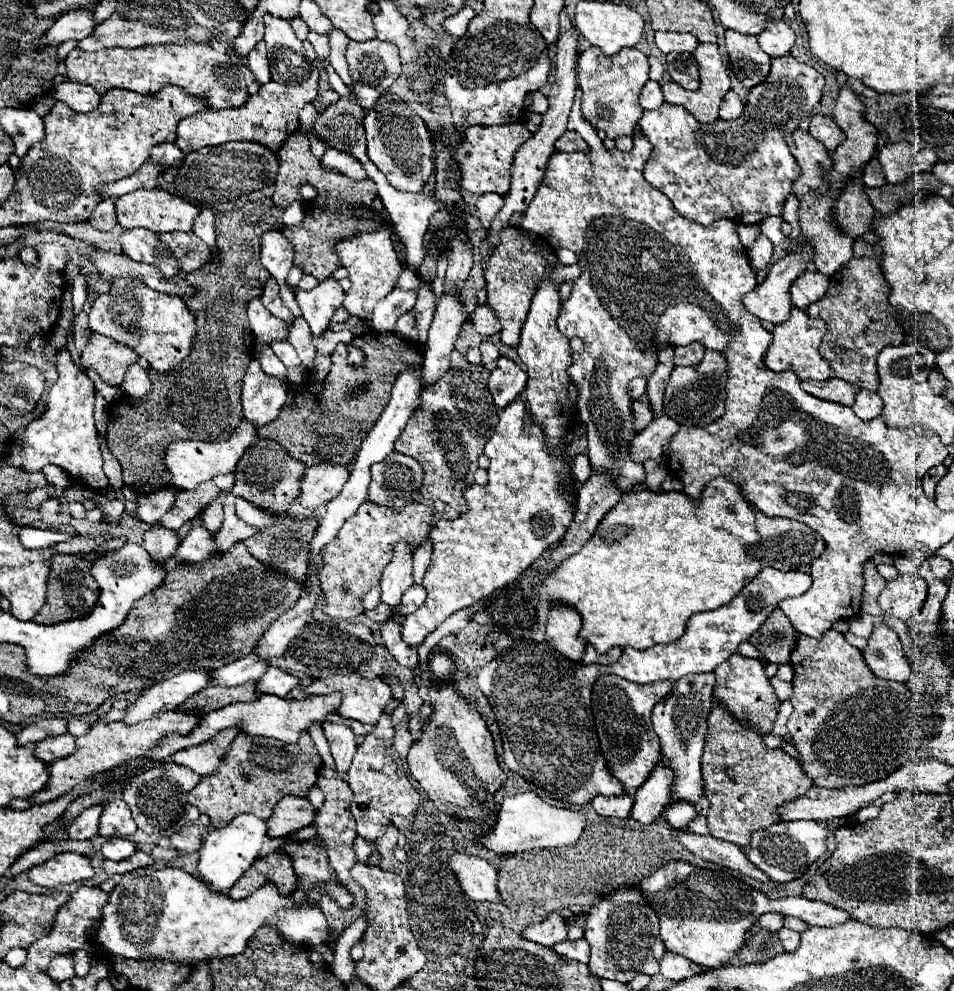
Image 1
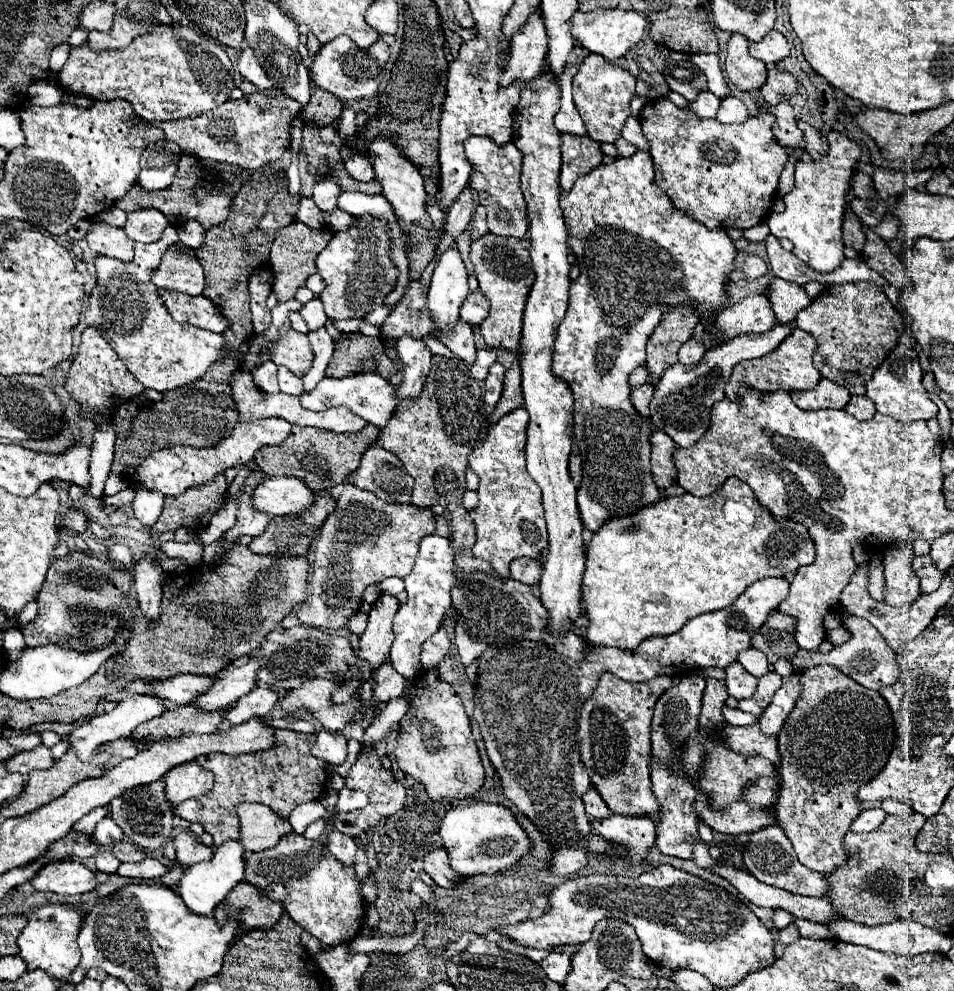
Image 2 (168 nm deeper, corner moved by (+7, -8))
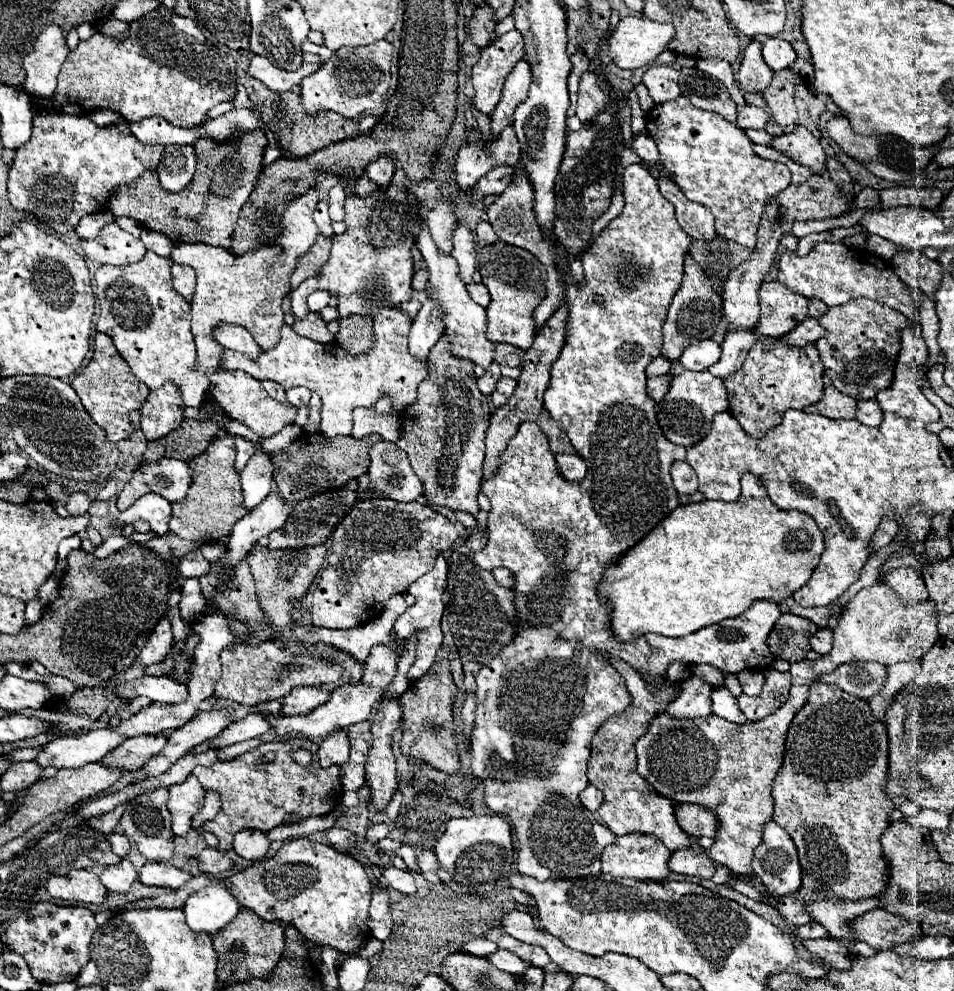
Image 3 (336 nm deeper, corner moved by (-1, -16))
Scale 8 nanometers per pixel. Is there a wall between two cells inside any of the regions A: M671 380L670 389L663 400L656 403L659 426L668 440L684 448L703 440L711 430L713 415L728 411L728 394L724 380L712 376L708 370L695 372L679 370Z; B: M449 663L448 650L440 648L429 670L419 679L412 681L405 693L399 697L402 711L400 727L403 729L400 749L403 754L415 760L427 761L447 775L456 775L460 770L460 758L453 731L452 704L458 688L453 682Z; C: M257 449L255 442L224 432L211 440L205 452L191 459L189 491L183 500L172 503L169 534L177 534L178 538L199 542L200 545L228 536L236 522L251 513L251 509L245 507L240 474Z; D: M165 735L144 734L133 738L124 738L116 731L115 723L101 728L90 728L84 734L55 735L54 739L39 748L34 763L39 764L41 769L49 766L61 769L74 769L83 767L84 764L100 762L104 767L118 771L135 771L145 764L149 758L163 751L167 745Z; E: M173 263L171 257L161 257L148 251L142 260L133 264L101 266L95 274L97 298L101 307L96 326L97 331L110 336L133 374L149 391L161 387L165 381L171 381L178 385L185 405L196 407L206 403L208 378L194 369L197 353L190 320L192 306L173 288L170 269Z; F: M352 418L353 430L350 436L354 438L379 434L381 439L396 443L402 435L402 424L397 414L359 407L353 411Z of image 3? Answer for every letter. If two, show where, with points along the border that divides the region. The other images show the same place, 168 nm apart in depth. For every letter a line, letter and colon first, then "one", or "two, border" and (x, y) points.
A: one
B: one
C: two, border (235, 437), (234, 469), (239, 474)
D: two, border (126, 739), (112, 748), (100, 761)
E: one
F: one

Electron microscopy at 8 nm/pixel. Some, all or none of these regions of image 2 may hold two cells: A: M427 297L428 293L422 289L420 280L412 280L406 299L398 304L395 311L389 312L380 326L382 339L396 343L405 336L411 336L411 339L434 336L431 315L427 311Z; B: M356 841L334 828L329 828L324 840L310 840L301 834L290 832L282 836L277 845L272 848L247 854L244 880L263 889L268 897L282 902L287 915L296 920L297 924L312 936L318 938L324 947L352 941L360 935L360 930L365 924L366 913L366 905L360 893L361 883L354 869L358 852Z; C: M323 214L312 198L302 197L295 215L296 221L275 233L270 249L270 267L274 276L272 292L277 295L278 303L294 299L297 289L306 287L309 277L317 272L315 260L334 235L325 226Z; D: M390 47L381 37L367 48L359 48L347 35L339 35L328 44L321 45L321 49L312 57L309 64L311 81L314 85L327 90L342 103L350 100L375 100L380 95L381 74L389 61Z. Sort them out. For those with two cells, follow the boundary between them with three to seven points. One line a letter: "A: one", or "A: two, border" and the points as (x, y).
A: one
B: two, border (324, 840), (323, 843), (326, 848), (337, 859), (353, 867)
C: two, border (296, 221), (305, 223), (314, 229), (325, 227)
D: one

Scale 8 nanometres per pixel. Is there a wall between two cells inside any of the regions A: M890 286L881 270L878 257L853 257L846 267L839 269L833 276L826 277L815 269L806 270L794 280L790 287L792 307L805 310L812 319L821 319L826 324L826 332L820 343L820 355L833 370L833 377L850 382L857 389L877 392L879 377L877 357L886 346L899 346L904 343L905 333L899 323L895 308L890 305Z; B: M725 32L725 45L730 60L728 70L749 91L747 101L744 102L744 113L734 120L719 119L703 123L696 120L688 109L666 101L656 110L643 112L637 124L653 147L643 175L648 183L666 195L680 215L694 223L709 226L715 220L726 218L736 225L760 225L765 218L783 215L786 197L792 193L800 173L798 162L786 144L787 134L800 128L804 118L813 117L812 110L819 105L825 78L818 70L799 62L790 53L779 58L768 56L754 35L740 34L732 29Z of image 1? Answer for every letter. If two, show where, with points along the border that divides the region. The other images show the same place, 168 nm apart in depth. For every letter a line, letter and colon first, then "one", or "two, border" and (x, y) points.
A: two, border (829, 277), (826, 291), (805, 311)
B: two, border (772, 58), (765, 78), (748, 90)

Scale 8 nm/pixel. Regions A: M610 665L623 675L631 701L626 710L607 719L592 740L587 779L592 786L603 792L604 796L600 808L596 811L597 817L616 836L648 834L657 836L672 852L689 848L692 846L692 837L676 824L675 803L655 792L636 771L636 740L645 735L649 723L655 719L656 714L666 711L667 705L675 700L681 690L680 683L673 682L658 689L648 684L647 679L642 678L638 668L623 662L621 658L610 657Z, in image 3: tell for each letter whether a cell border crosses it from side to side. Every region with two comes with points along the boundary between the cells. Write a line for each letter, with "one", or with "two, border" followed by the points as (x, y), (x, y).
A: one

